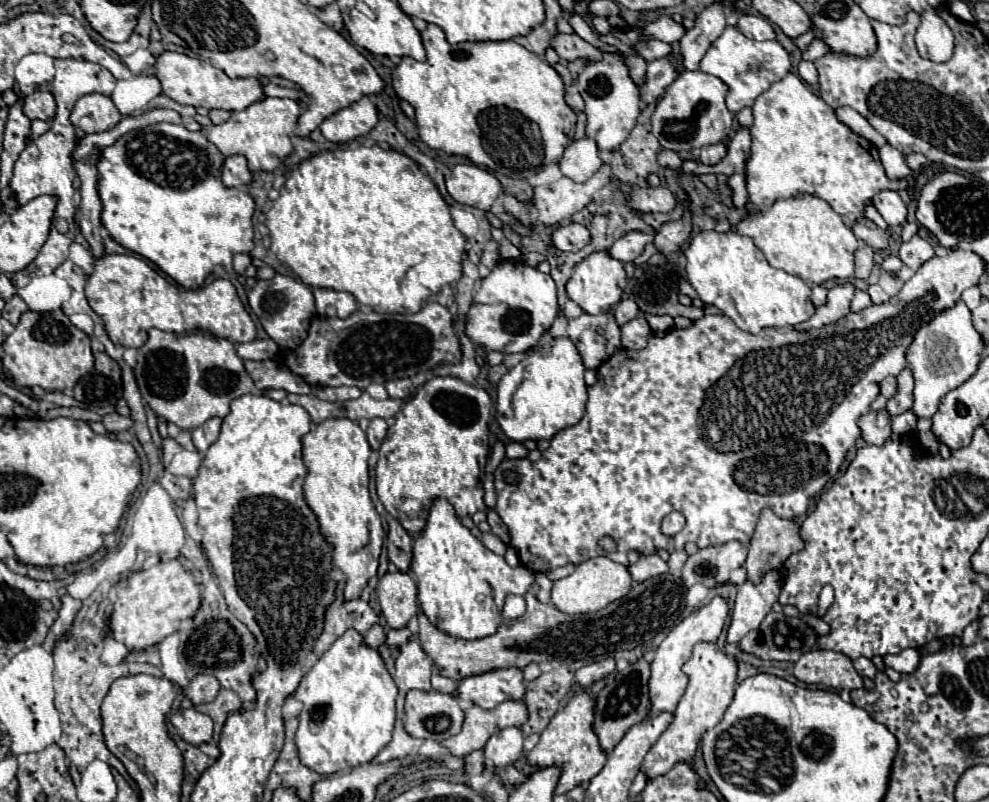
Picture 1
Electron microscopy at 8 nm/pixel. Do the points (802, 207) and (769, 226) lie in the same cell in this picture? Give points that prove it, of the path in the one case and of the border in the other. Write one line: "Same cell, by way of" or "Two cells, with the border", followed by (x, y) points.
Same cell, by way of (768, 224)

